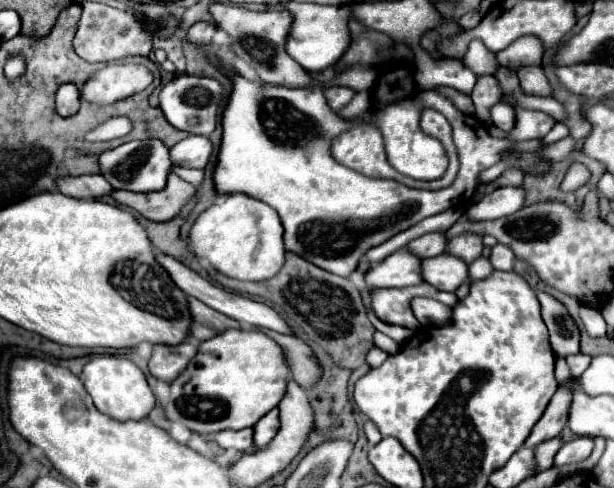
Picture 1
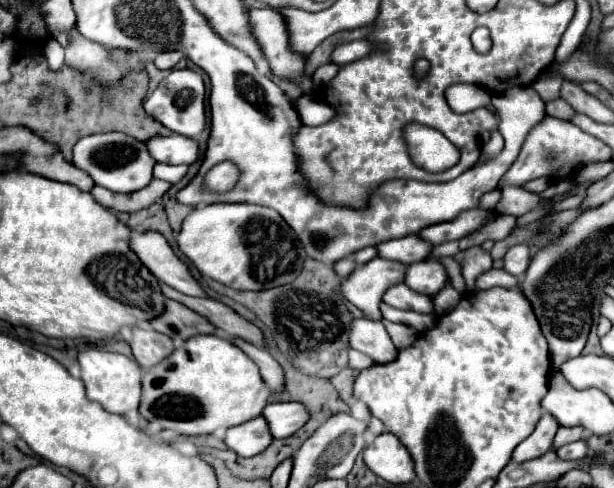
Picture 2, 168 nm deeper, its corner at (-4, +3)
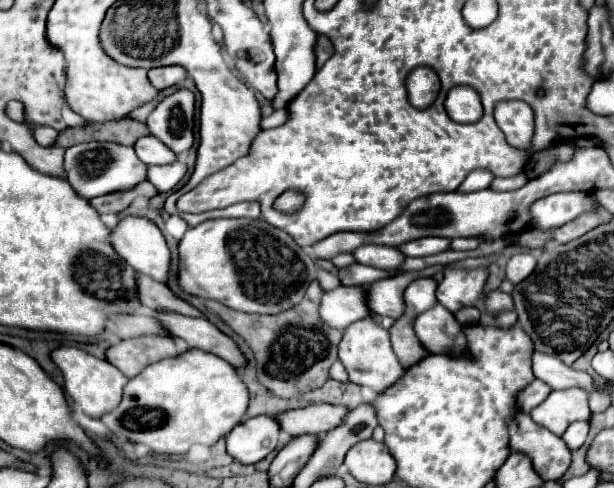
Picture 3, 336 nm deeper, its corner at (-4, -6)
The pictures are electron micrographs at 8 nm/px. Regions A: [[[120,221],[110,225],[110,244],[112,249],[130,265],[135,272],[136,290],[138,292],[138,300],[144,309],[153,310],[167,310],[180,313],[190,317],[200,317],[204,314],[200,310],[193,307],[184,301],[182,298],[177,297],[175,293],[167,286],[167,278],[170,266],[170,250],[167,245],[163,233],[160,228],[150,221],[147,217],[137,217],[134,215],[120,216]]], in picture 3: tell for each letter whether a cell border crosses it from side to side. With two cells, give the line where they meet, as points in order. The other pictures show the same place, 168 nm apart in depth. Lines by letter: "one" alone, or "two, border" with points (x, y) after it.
A: two, border (135, 272), (143, 273), (166, 283)

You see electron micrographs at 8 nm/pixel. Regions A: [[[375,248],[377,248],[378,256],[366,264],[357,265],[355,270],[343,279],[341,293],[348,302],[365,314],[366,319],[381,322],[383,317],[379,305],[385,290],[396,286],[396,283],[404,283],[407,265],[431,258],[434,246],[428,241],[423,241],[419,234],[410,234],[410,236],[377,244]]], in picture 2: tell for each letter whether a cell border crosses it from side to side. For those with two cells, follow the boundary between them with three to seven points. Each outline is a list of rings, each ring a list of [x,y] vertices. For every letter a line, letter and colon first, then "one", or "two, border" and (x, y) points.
A: two, border (378, 256), (380, 255), (389, 260), (401, 261), (406, 265)

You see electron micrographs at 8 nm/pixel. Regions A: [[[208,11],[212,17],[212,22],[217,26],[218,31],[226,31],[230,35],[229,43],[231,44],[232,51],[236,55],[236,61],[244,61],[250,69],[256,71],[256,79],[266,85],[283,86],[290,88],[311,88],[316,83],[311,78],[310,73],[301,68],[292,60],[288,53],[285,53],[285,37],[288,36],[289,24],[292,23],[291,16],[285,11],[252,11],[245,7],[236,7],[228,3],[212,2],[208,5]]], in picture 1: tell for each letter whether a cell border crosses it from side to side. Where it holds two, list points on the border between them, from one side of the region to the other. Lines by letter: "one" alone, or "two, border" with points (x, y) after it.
A: one

